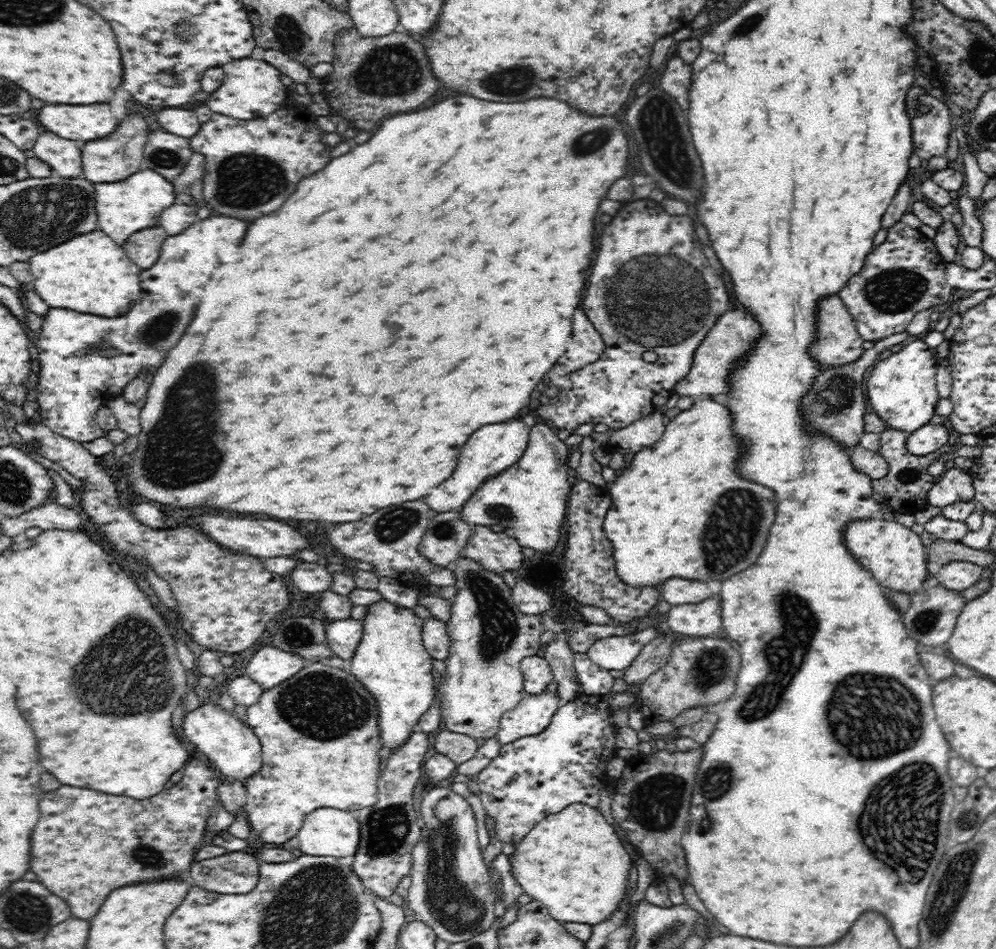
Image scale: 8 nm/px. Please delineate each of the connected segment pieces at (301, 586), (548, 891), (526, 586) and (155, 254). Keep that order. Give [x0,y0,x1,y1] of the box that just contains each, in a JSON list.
[[292,563,334,594],[510,803,630,924],[511,579,552,615],[124,226,167,270]]

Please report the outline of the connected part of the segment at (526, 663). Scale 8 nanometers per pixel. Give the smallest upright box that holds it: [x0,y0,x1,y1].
[521,653,553,695]

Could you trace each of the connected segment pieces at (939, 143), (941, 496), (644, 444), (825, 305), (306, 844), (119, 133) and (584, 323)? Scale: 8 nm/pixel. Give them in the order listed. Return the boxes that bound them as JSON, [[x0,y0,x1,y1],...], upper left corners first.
[[912,99,950,160],[927,465,974,509],[606,411,665,454],[811,295,865,367],[297,808,360,858],[82,115,148,184],[554,308,605,376]]

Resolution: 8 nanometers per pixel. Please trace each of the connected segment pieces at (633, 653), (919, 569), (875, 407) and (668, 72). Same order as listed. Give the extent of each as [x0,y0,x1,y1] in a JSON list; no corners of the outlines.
[[587,627,655,674],[846,517,931,595],[865,339,941,434],[659,58,692,111]]

